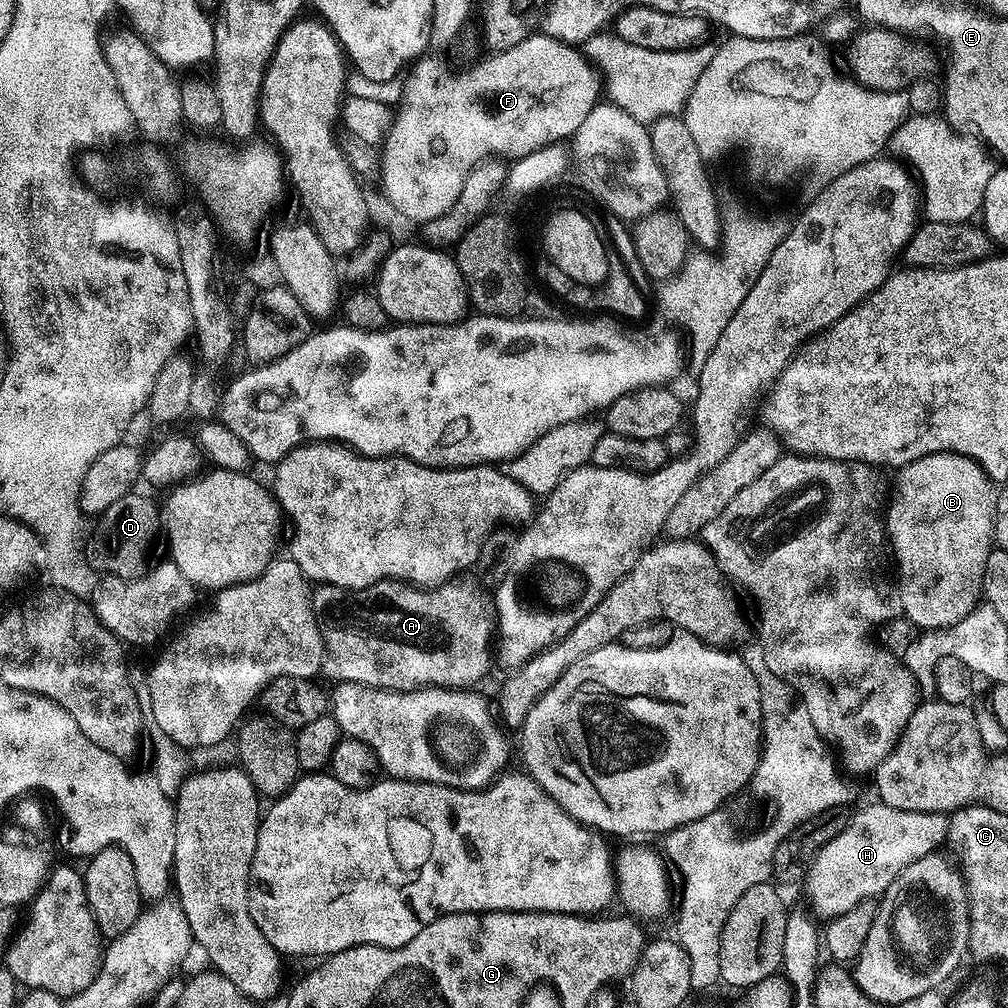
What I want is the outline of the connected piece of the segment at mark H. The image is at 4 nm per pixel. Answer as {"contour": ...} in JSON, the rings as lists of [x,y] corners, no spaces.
{"contour":[[[879,802],[866,805],[861,812],[853,811],[846,830],[842,830],[838,838],[830,838],[830,842],[818,850],[814,862],[808,867],[806,885],[808,884],[808,898],[812,902],[811,911],[820,918],[833,918],[858,906],[858,902],[883,896],[890,882],[894,882],[894,878],[898,878],[906,866],[918,862],[918,858],[926,858],[926,854],[937,851],[941,847],[940,843],[949,839],[949,823],[950,816],[946,812],[894,810]]]}

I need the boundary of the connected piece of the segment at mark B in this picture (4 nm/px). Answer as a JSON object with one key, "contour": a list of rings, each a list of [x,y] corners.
{"contour":[[[939,452],[938,454],[930,454],[926,458],[918,458],[907,464],[905,468],[899,469],[895,476],[896,493],[893,496],[891,493],[890,503],[886,508],[886,535],[890,541],[891,551],[894,553],[895,567],[898,569],[898,587],[904,607],[904,615],[908,617],[910,622],[914,622],[917,629],[920,630],[954,626],[956,623],[962,622],[962,618],[970,615],[982,600],[984,571],[988,565],[988,555],[991,554],[994,547],[997,485],[984,473],[982,466],[978,466],[978,462],[974,462],[965,456],[959,456],[957,452]]]}

